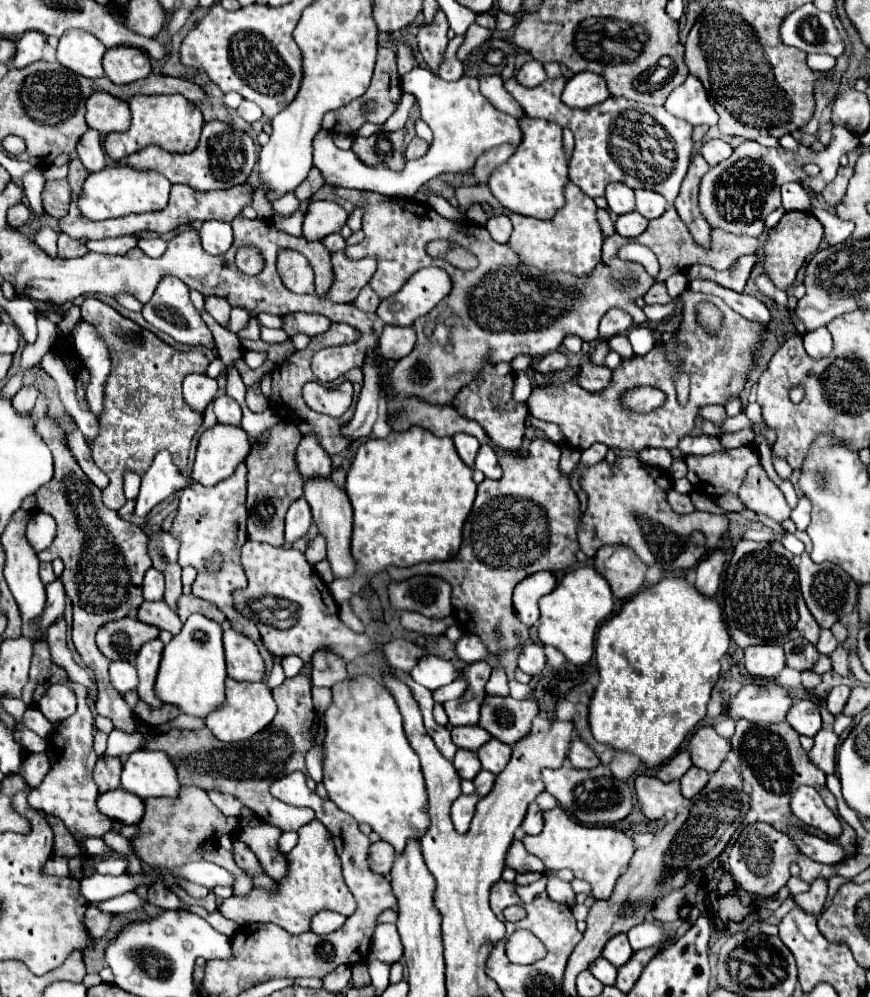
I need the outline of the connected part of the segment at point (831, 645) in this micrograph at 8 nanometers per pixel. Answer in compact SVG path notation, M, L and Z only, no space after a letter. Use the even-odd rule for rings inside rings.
M821 630L819 642L817 642L817 650L819 650L821 654L829 654L829 652L835 650L835 646L837 646L837 642L835 642L831 630Z

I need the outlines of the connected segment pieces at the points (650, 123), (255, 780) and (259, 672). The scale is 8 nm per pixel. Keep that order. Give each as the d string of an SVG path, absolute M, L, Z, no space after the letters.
M561 75L559 80L545 80L535 88L525 88L513 76L505 80L505 90L523 106L529 118L551 120L573 132L575 150L569 166L571 182L589 198L605 196L607 184L621 182L633 190L643 188L659 192L667 198L669 206L673 206L691 162L693 126L681 118L675 118L663 106L639 104L615 96L585 110L569 108L561 102L561 90L566 82L567 79Z
M305 666L301 674L287 678L279 688L273 690L273 698L279 708L277 716L265 730L261 730L247 742L233 742L233 744L219 742L207 728L199 730L171 728L167 734L157 734L155 738L147 740L145 748L169 754L177 766L181 784L195 784L203 790L219 790L231 794L243 806L251 808L253 812L259 812L259 818L263 822L279 828L281 832L291 830L297 832L303 824L315 818L315 812L311 808L295 808L273 798L269 794L269 786L275 782L275 778L301 770L307 778L309 788L315 790L315 782L305 768L305 754L313 746L311 726L317 718L317 712L311 702L311 682L307 680L307 672L311 672L311 666Z
M235 628L225 630L223 634L225 656L227 656L227 674L233 680L247 680L247 682L261 682L265 676L263 658L245 634L237 632Z

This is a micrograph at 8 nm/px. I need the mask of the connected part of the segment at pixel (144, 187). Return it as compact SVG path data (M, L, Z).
M127 164L105 166L103 170L91 174L83 184L83 192L79 198L79 208L85 218L91 220L107 220L107 218L121 218L129 214L143 214L163 210L169 202L171 182L155 172L155 170L135 170Z

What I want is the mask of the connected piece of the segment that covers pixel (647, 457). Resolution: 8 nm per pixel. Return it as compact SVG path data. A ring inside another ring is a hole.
M643 448L639 452L639 460L643 464L663 466L663 470L669 470L669 466L673 462L673 456L671 456L671 450L667 450L667 448Z

